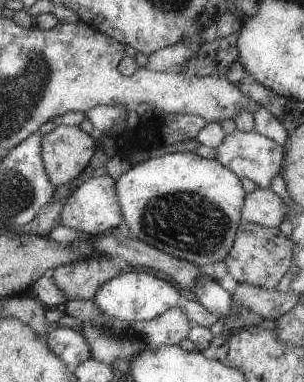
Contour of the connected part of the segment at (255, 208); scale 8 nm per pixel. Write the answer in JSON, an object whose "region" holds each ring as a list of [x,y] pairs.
{"region":[[[257,187],[247,194],[243,208],[246,223],[256,223],[271,229],[278,229],[287,219],[287,205],[271,189]]]}

